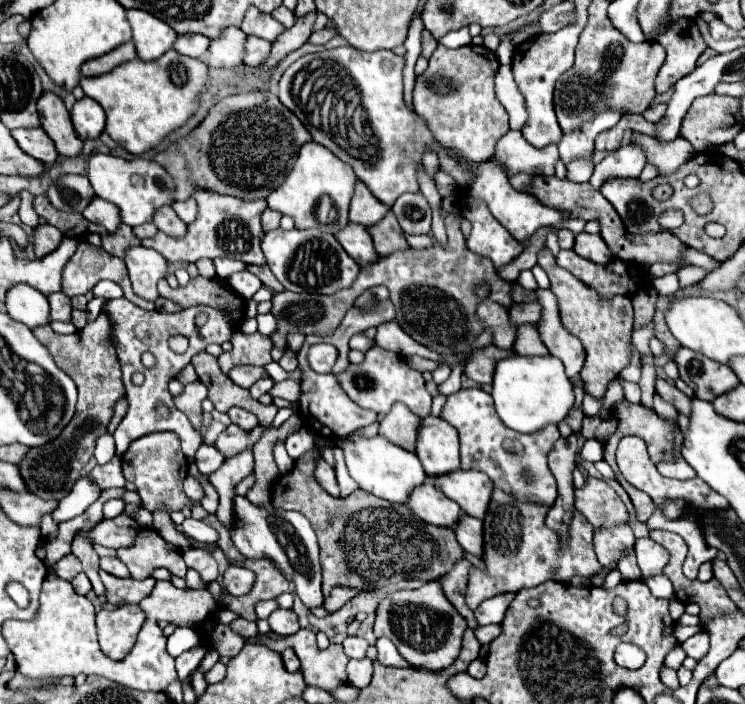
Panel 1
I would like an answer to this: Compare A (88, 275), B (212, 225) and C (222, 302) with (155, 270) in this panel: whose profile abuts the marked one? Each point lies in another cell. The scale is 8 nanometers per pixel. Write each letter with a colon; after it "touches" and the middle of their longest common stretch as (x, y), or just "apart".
A: touches (131, 285)
B: touches (156, 251)
C: touches (157, 286)

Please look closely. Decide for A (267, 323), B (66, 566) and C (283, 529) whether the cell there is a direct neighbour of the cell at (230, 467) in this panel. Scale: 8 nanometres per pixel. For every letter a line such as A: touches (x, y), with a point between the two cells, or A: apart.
A: apart
B: apart
C: touches (234, 512)

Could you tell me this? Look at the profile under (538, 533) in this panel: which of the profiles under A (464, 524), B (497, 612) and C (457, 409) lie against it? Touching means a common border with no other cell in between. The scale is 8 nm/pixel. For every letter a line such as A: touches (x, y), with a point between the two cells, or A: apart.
A: touches (483, 539)
B: touches (494, 595)
C: touches (520, 500)

